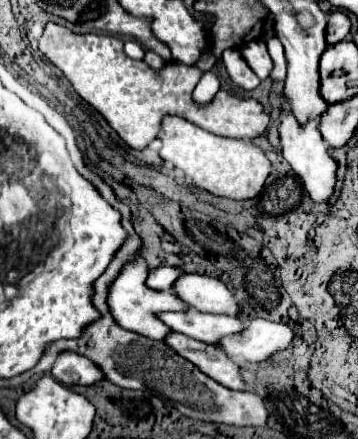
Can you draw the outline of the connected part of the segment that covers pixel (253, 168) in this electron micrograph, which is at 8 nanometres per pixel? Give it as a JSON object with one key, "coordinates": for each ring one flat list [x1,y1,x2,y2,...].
{"coordinates":[[167,115,163,117,163,147,159,151,163,161,171,161,177,169,185,173,197,187,229,199,253,199,261,193,265,179,271,171,271,163,265,153,243,141,243,139,229,139,217,137,181,117]]}

